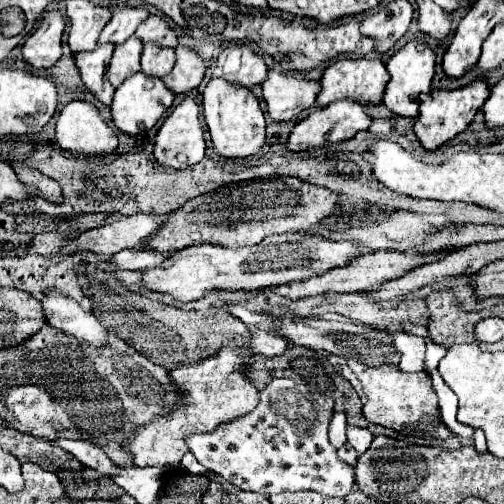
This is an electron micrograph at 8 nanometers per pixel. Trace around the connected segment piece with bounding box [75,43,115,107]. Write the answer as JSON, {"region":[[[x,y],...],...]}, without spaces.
{"region":[[[105,43],[105,45],[99,45],[95,51],[75,55],[75,65],[83,79],[83,85],[107,107],[111,105],[111,99],[115,93],[109,79],[105,77],[113,49],[115,47],[111,47],[111,43]]]}

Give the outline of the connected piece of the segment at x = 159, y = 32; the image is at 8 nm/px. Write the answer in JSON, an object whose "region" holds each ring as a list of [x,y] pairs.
{"region":[[[151,15],[147,21],[143,21],[137,31],[135,37],[141,39],[143,43],[155,43],[159,47],[177,47],[177,37],[173,33],[173,29],[169,29],[167,21],[159,15]]]}

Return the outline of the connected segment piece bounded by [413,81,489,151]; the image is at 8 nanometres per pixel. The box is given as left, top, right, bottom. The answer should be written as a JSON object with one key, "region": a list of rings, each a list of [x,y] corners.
{"region":[[[475,81],[457,91],[431,91],[431,95],[427,95],[427,99],[423,99],[423,103],[419,107],[419,117],[415,119],[415,127],[413,127],[423,149],[433,151],[433,149],[445,145],[447,141],[455,139],[459,133],[463,133],[469,127],[469,123],[473,121],[475,113],[487,101],[487,95],[489,95],[489,87],[485,85],[485,81]]]}

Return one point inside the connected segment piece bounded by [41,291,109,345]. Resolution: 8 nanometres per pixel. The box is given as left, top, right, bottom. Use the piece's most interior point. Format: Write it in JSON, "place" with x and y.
{"place":[67,315]}

